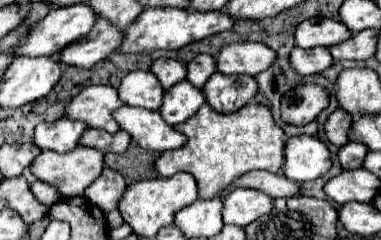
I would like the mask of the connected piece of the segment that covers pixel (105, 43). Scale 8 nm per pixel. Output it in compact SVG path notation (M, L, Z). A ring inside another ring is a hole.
M97 19L93 31L81 41L65 47L59 59L65 65L87 69L115 53L115 47L119 47L119 39L123 39L123 31L119 31L119 27L111 27L111 23L103 23L103 19Z

